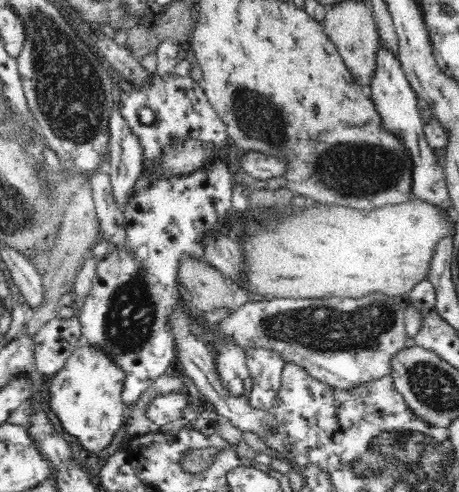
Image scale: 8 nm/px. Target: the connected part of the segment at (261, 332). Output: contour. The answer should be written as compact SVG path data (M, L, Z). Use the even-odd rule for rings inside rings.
M370 293L359 299L332 297L319 299L285 299L276 297L263 303L240 300L240 307L218 323L212 318L197 322L192 335L216 360L224 347L236 347L247 354L252 349L274 351L285 363L304 370L311 379L330 387L333 391L353 391L361 384L379 381L393 373L393 360L406 346L404 303L384 293Z

